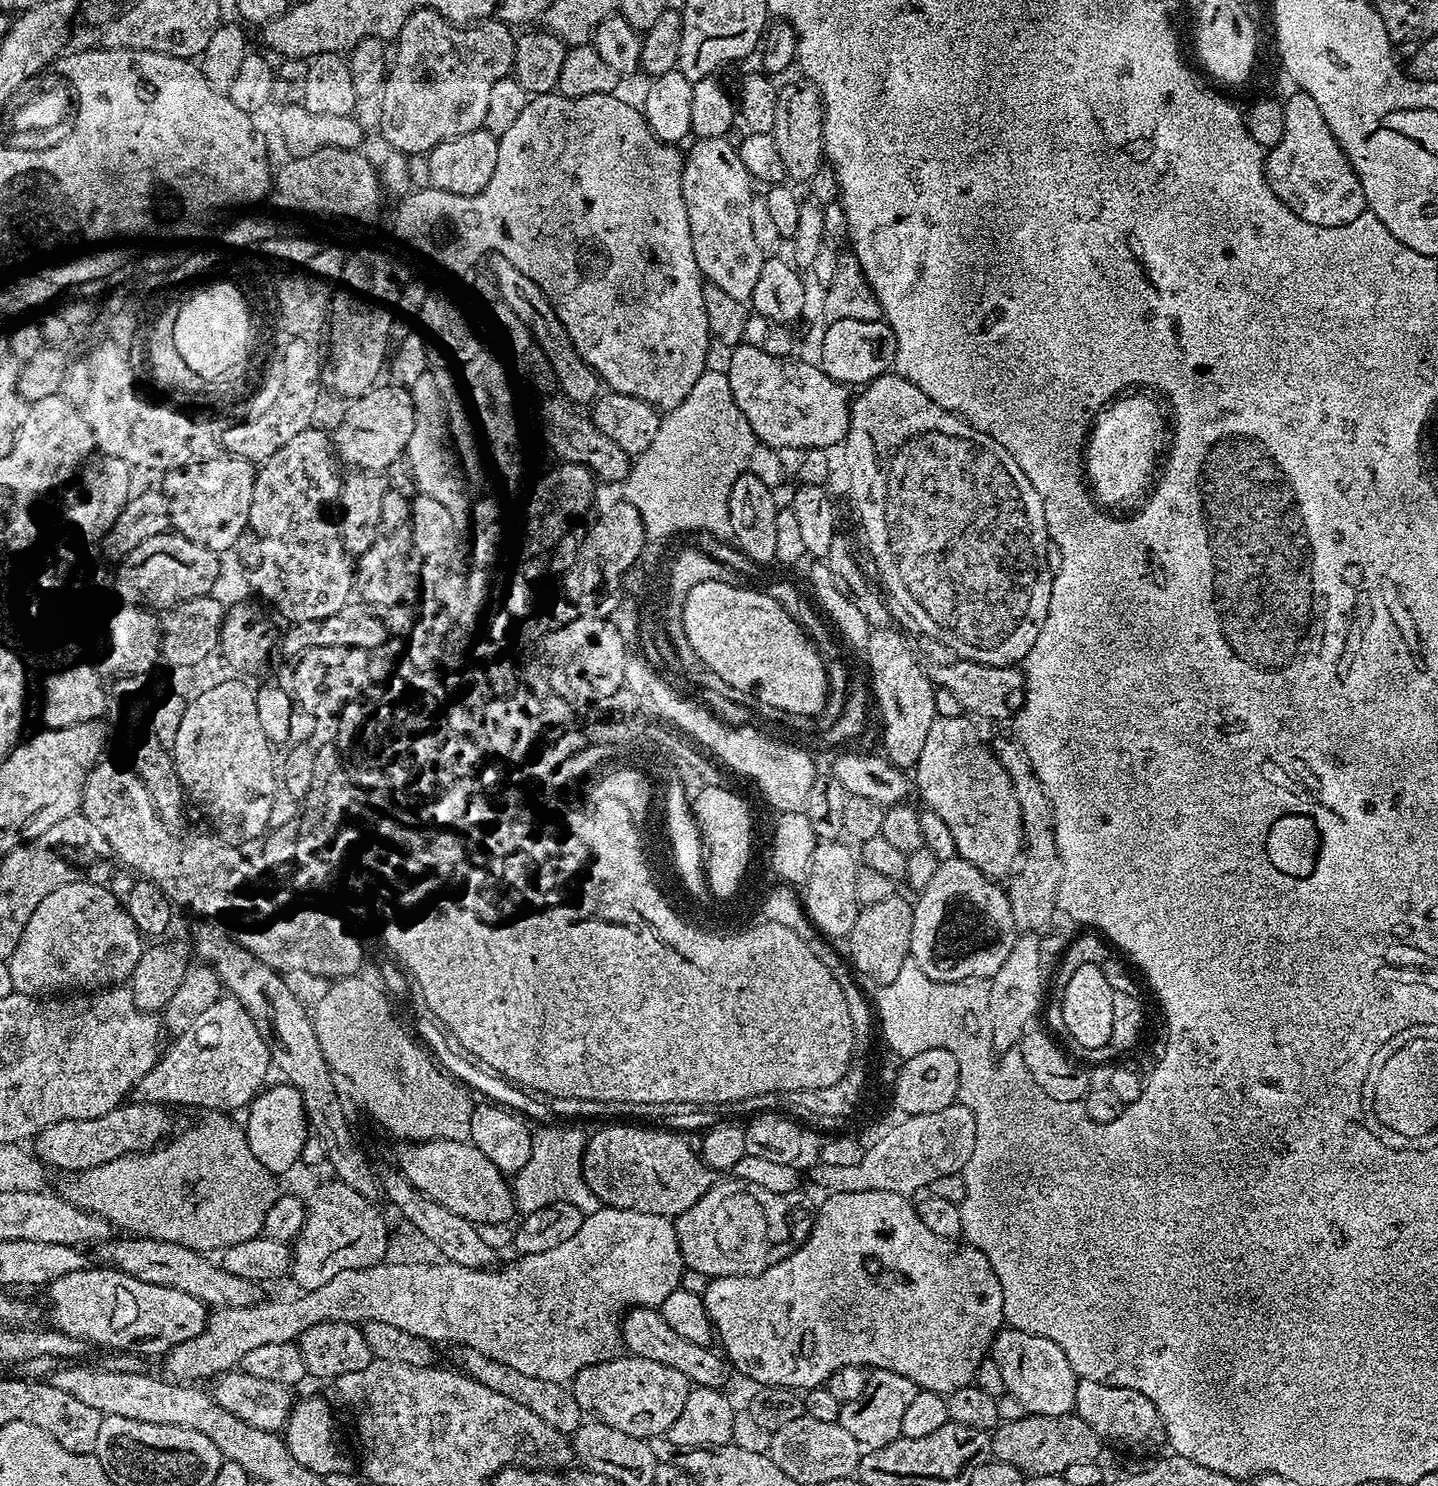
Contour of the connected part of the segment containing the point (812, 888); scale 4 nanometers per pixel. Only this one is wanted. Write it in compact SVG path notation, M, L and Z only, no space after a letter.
M843 839L820 840L816 845L808 880L802 885L804 908L811 918L813 926L829 938L847 938L850 930L854 930L854 918L858 918L862 907L858 898L858 874L861 865L858 856L844 845Z

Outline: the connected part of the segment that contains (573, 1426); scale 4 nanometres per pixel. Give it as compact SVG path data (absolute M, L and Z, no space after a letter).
M465 1344L453 1347L451 1352L451 1363L464 1375L474 1378L474 1382L482 1382L482 1386L490 1386L490 1390L498 1390L498 1394L506 1394L506 1398L514 1398L518 1406L526 1406L526 1410L538 1414L538 1418L554 1426L554 1430L571 1434L577 1432L580 1425L585 1423L586 1414L578 1406L571 1387L558 1382L545 1382L542 1378L530 1378L530 1374L518 1374L518 1370L510 1370L510 1366L491 1360L486 1354Z

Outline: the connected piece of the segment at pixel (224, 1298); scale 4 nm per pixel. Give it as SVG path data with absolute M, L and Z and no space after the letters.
M119 1238L103 1244L95 1245L94 1252L101 1265L124 1272L128 1276L138 1278L142 1282L150 1282L154 1286L170 1286L170 1290L180 1290L182 1294L190 1294L205 1306L213 1309L250 1308L261 1303L261 1285L250 1282L246 1278L238 1278L238 1274L230 1274L225 1268L212 1264L207 1255L195 1252L174 1242L146 1240L143 1238Z

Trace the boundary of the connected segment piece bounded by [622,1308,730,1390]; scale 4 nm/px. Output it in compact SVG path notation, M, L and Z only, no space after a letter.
M633 1308L622 1320L622 1344L631 1355L638 1358L650 1358L650 1362L662 1362L678 1374L686 1374L689 1385L697 1388L727 1389L730 1365L719 1351L712 1352L711 1347L703 1348L698 1342L682 1338L682 1334L670 1328L670 1322L662 1318L655 1308Z

